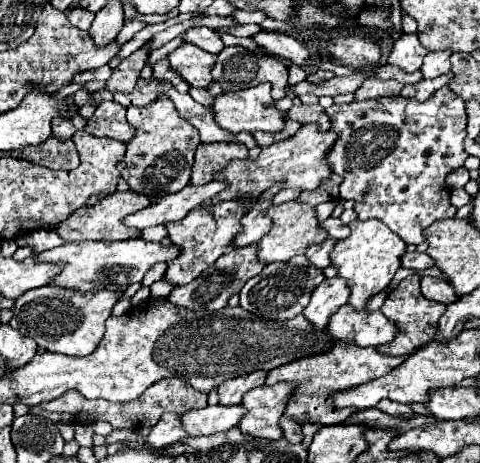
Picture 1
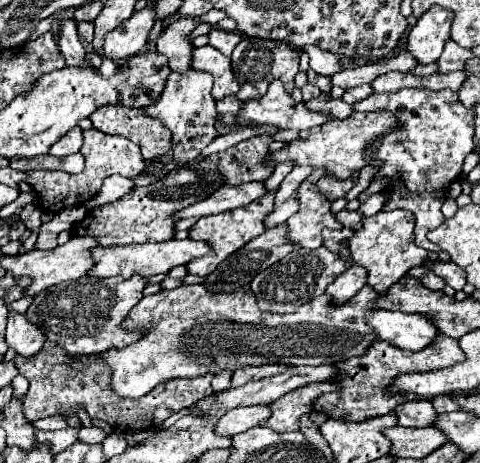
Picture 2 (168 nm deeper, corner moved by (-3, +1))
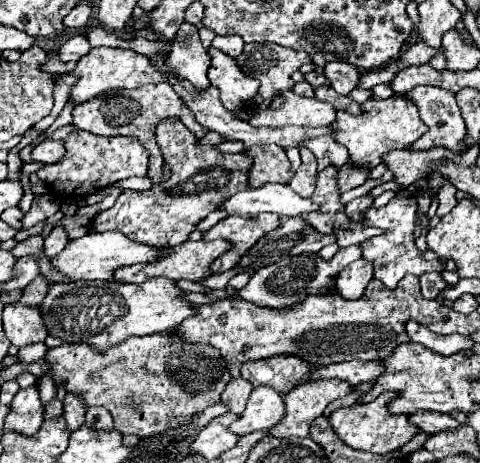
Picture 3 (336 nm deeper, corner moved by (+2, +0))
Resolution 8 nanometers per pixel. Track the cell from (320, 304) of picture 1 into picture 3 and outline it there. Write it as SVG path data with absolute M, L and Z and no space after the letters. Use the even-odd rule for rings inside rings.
M358 259L354 263L350 263L336 281L336 289L340 291L340 295L344 299L360 299L360 295L364 295L366 285L370 283L370 279L374 277L374 267L372 263L368 263L366 259Z

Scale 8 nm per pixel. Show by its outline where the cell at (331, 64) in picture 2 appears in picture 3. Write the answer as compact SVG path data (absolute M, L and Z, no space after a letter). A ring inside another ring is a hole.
M332 61L324 67L324 75L330 79L330 85L340 93L348 95L360 83L360 71L344 61Z

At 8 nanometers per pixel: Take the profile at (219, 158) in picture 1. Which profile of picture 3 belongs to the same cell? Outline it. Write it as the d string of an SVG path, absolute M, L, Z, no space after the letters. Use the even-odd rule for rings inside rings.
M278 145L250 147L246 155L254 161L254 169L250 173L252 187L262 187L264 183L290 183L294 171L290 171L290 161Z

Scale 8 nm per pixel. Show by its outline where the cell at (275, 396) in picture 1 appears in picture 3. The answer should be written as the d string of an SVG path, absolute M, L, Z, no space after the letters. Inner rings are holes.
M326 379L326 381L310 381L298 385L290 393L284 395L286 401L286 417L270 429L274 437L310 437L308 431L312 421L324 413L328 403L340 399L354 391L354 385L344 383L342 379Z

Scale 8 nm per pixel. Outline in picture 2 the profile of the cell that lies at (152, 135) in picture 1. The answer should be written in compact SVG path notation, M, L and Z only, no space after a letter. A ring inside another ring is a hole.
M189 70L189 74L185 74L185 76L181 76L177 72L169 74L163 94L153 104L145 106L143 112L151 118L157 118L165 128L171 130L171 148L169 148L169 152L161 154L161 158L147 160L143 174L159 176L171 162L175 168L181 168L181 166L193 168L195 166L195 160L201 154L201 150L217 136L217 130L215 130L217 110L215 110L215 100L211 96L211 86L213 86L213 76L207 72Z

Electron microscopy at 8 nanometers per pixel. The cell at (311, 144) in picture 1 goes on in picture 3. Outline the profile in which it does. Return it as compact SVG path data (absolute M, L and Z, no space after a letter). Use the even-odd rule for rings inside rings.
M398 95L390 99L374 99L362 105L364 113L360 117L354 117L346 111L338 111L338 119L334 121L334 139L344 145L350 151L350 161L354 165L366 165L366 167L376 167L382 163L382 155L394 151L394 149L410 149L412 143L428 131L424 121L418 115L418 107Z

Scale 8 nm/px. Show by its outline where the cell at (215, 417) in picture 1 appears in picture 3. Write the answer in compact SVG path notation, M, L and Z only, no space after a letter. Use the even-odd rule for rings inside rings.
M256 387L240 419L230 425L230 431L236 435L248 435L252 431L274 427L282 417L284 397L272 387Z

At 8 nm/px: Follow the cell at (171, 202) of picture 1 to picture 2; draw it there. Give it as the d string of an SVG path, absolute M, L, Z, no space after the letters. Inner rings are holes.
M249 182L245 186L223 186L209 198L173 214L173 218L179 220L179 218L201 218L209 214L219 214L221 210L233 210L245 206L263 194L265 194L263 182Z

